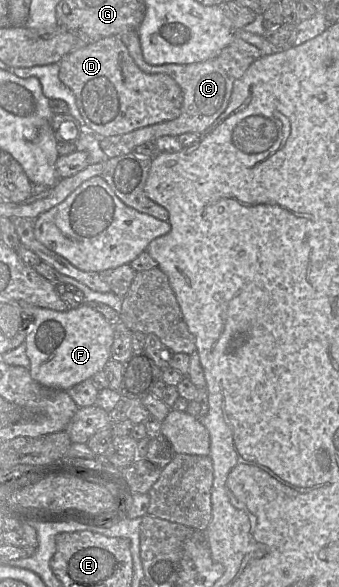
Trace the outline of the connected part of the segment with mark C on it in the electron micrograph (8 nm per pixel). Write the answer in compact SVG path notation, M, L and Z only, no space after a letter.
M131 30L119 35L135 64L145 73L162 73L170 76L179 85L183 93L181 114L173 120L142 127L122 135L100 137L100 147L108 158L132 153L145 142L154 142L159 137L179 136L183 133L200 134L209 128L226 109L232 93L234 82L240 79L249 66L262 56L254 45L239 38L234 31L230 44L216 56L192 64L150 65L143 59L138 30Z

